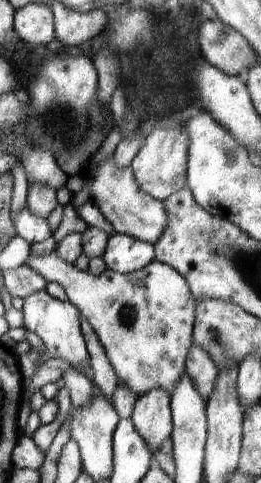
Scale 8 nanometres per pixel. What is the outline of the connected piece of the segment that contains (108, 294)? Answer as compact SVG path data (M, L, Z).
M30 250L30 256L26 260L26 266L30 266L46 280L47 283L56 281L78 312L88 320L94 332L98 335L100 344L104 348L106 356L116 376L122 380L137 396L146 394L154 388L166 390L172 395L180 376L186 368L186 356L192 346L194 316L196 301L190 292L188 283L174 268L158 262L154 259L146 268L138 272L119 273L106 269L100 276L94 276L88 271L81 271L75 265L62 260L56 250L48 254L34 254Z

